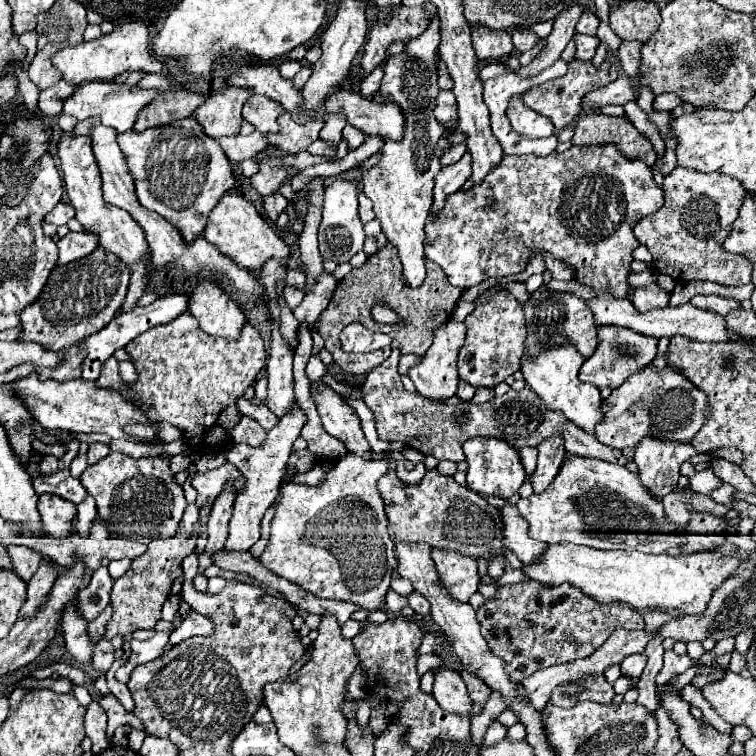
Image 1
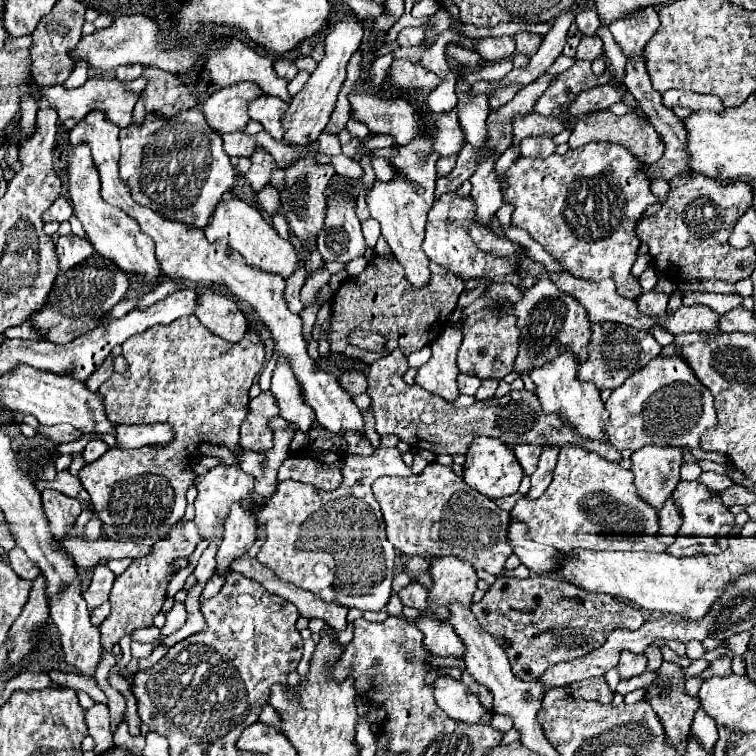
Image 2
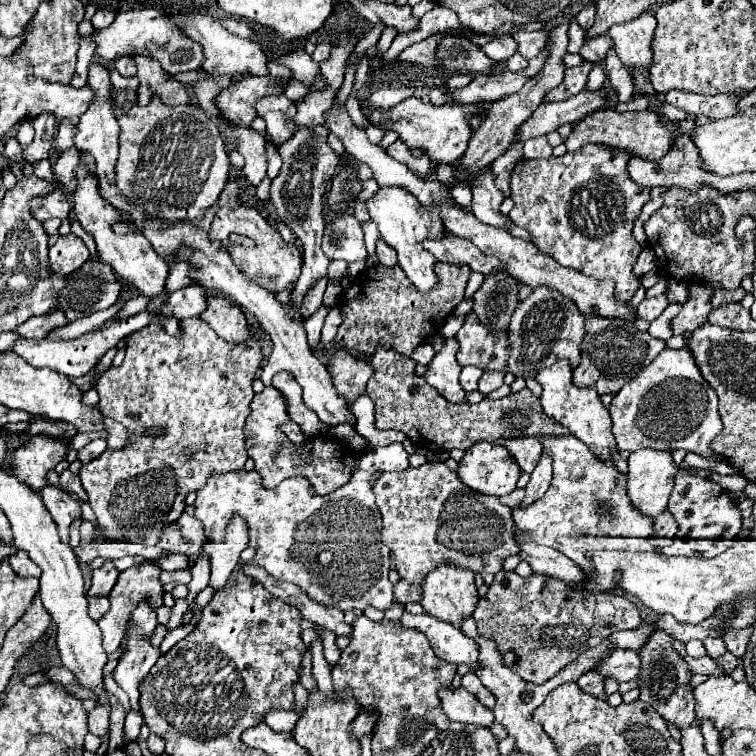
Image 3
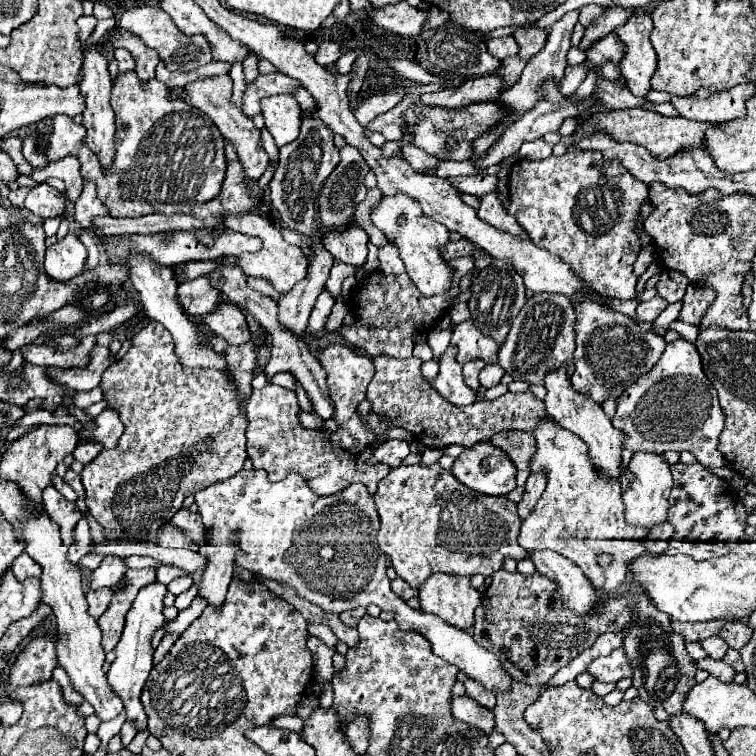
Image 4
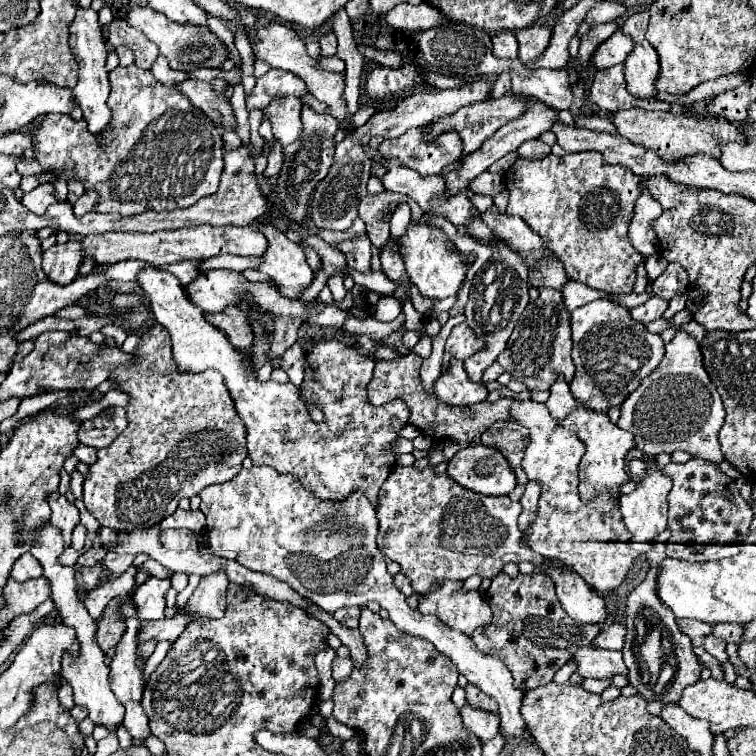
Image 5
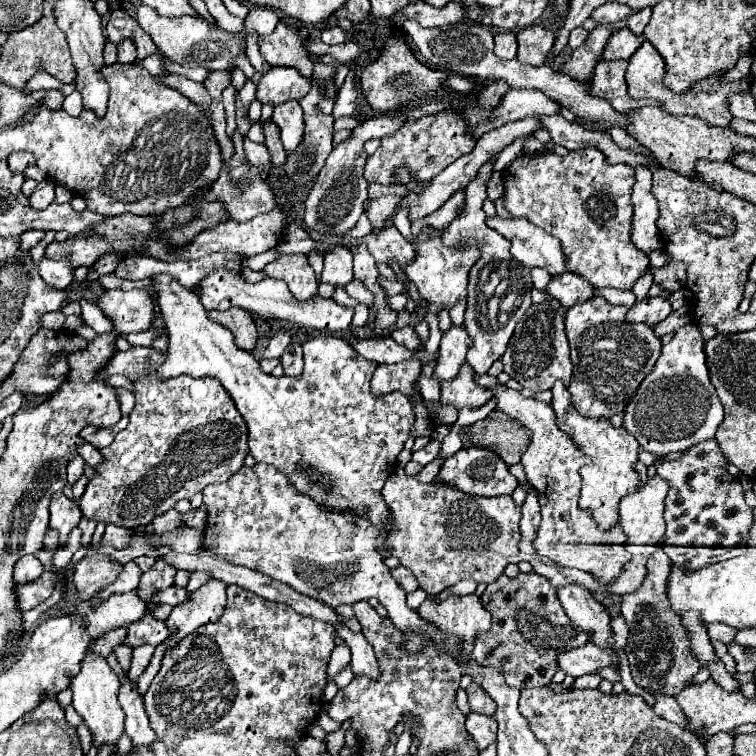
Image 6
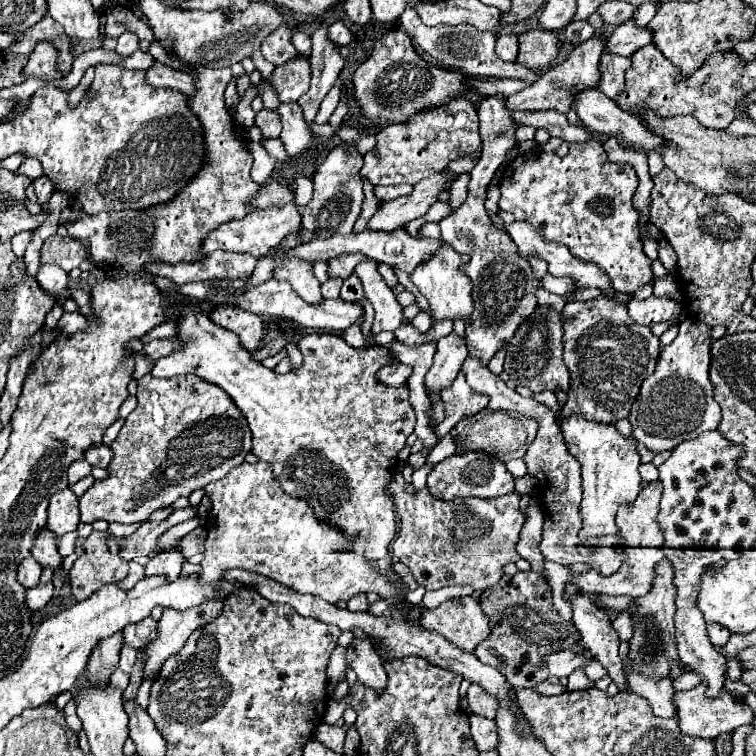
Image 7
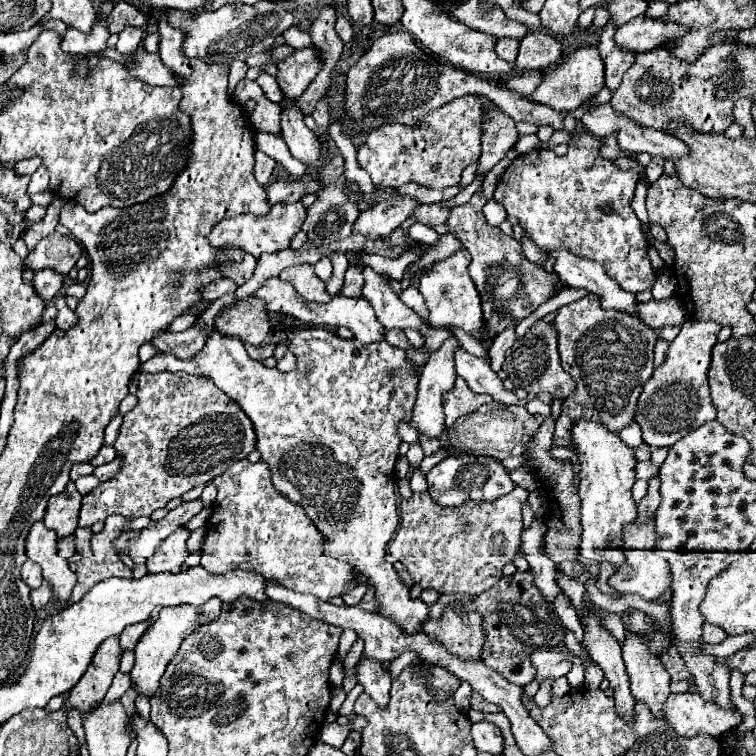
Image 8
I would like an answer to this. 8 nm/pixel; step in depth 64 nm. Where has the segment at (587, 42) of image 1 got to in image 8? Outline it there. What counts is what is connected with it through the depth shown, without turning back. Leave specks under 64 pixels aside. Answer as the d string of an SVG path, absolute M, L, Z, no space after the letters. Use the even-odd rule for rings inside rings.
M640 16L640 20L636 18L618 28L616 44L632 52L648 52L664 46L668 40L676 40L676 36L682 36L684 32L688 32L688 28L680 28L680 24L668 24L664 18Z

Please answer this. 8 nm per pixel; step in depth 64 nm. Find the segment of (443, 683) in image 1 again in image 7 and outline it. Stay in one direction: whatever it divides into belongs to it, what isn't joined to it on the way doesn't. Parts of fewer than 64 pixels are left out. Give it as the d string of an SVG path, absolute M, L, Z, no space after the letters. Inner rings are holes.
M470 716L470 732L472 738L476 742L476 748L480 752L488 752L488 750L496 750L496 744L500 744L500 736L496 732L496 722L484 716Z

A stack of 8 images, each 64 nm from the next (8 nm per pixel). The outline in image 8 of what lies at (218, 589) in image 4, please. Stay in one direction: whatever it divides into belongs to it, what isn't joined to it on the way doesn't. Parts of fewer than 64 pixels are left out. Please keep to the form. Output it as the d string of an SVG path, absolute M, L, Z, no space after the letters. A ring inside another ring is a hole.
M216 598L208 600L206 604L198 606L198 608L162 608L160 616L156 622L150 624L150 628L140 636L138 644L134 646L134 666L130 670L130 682L132 688L136 688L138 694L152 698L154 692L158 690L158 680L164 674L168 662L172 660L172 656L176 654L176 650L180 648L180 642L198 626L208 624L212 620L216 620L220 614L220 602Z

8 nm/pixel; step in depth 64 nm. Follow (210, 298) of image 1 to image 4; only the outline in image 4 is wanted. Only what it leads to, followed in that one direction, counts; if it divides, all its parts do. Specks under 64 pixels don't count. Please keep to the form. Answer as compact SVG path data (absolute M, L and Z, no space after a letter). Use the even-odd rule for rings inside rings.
M222 302L212 314L202 316L204 324L212 328L212 332L224 338L228 344L246 344L250 340L250 330L242 310L232 302Z

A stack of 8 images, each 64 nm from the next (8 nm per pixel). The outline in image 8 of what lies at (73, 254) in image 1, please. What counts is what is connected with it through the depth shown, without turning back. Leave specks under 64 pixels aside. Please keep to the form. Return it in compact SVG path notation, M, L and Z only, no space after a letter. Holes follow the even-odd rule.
M46 268L46 270L40 270L40 272L34 274L32 284L34 284L36 294L38 294L46 304L50 304L52 298L60 292L60 288L62 288L62 284L64 284L64 276L58 274L58 272L54 272L54 270L50 270L50 268Z

